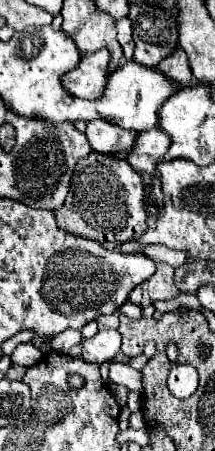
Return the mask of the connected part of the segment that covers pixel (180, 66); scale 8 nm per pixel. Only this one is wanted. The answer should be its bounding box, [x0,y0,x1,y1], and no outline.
[161,44,193,86]

